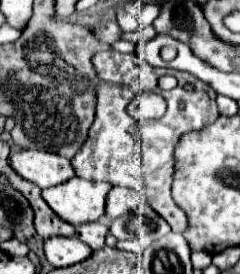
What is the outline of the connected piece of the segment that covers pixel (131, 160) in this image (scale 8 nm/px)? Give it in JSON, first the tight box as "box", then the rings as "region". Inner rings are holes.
{"box":[71,50,219,234],"region":[[[117,50],[99,52],[95,54],[93,64],[99,72],[99,78],[103,78],[107,84],[99,86],[95,124],[89,132],[87,144],[83,144],[83,148],[71,160],[77,176],[85,180],[111,182],[113,186],[125,186],[137,192],[143,190],[147,194],[149,206],[171,226],[173,232],[183,234],[189,224],[187,214],[175,204],[171,196],[175,174],[175,144],[183,134],[203,130],[219,118],[219,108],[215,102],[217,96],[211,92],[211,86],[207,82],[195,78],[193,74],[171,68],[155,68],[135,54],[121,54]],[[163,74],[173,74],[179,84],[173,90],[161,90],[157,80]],[[187,84],[193,84],[195,92],[187,92]],[[139,92],[161,94],[167,100],[165,116],[159,120],[145,120],[145,124],[135,122],[135,118],[127,114],[127,106]]]}

